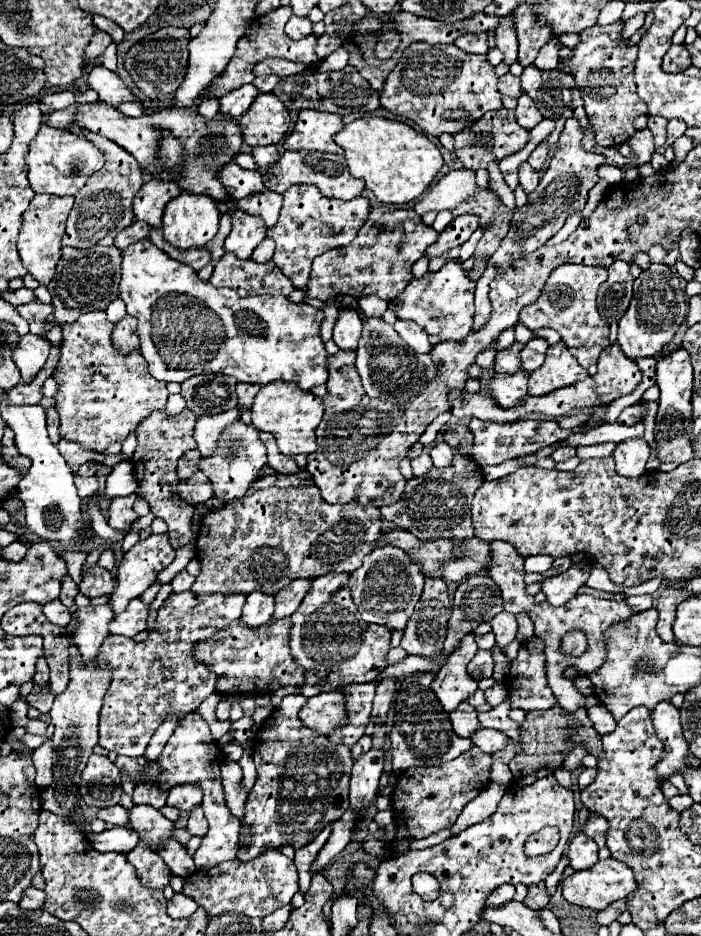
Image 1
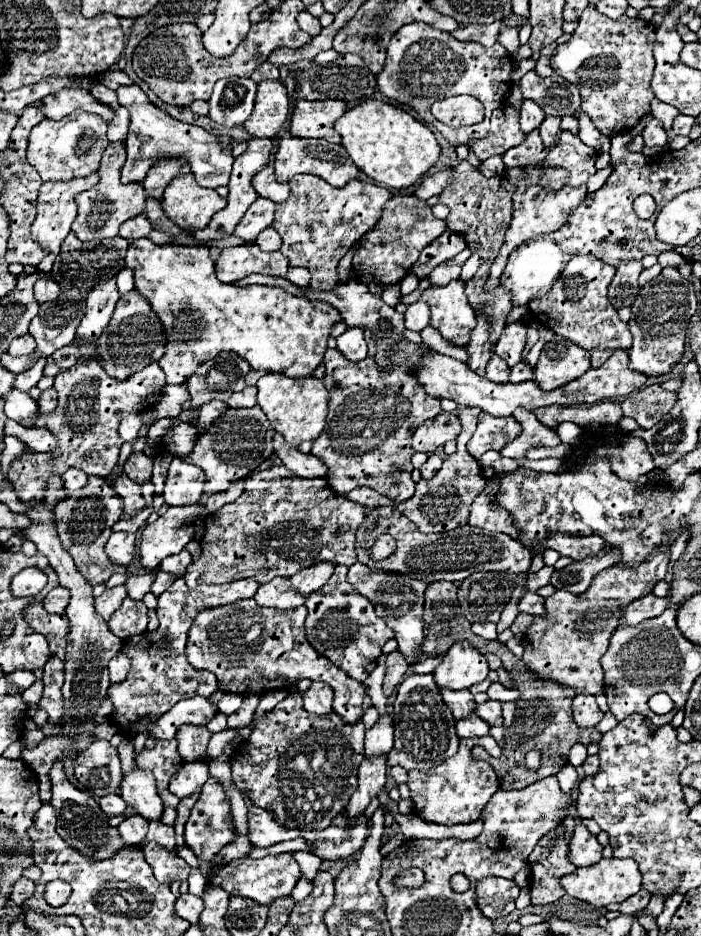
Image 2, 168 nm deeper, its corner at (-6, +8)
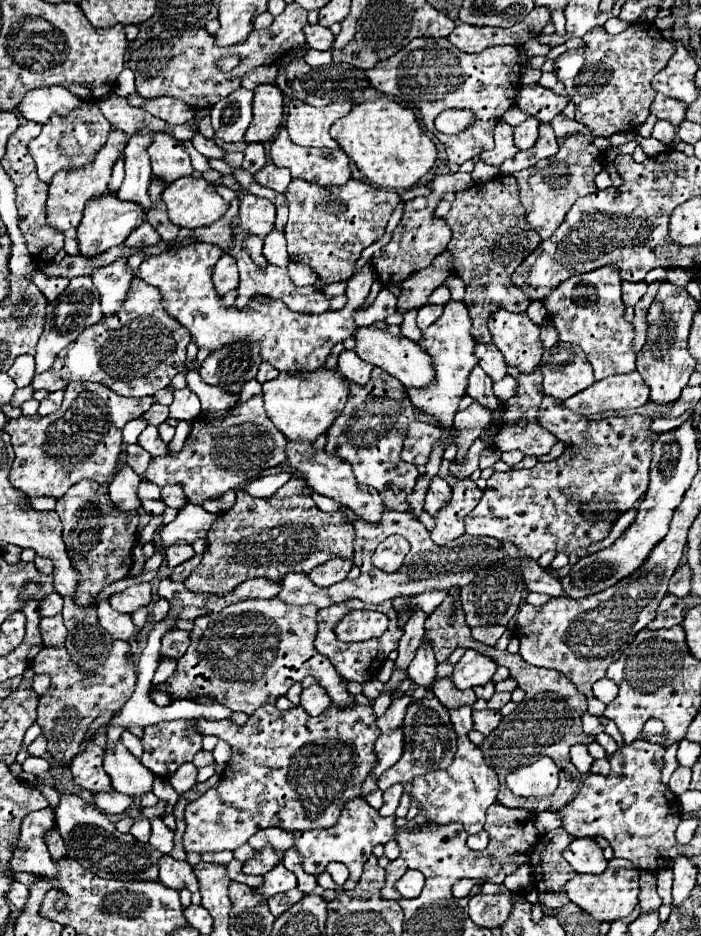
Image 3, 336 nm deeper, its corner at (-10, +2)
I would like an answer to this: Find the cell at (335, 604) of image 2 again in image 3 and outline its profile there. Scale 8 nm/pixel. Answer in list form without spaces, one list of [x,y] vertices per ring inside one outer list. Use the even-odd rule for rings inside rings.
[[[347,599],[343,603],[335,603],[331,607],[325,607],[317,613],[317,639],[315,639],[315,649],[325,655],[333,667],[337,669],[337,673],[347,679],[347,681],[357,681],[357,683],[365,683],[365,681],[371,681],[377,677],[377,671],[379,671],[379,665],[387,659],[387,655],[397,649],[397,643],[401,639],[401,633],[403,629],[399,629],[397,625],[397,613],[393,609],[393,603],[391,601],[383,601],[379,605],[369,605],[369,603],[363,603],[359,599]],[[355,609],[371,609],[371,611],[379,611],[379,613],[385,613],[389,617],[389,629],[379,637],[379,639],[371,639],[371,641],[357,641],[357,643],[345,643],[345,641],[339,641],[337,635],[335,635],[335,625],[351,611]]]

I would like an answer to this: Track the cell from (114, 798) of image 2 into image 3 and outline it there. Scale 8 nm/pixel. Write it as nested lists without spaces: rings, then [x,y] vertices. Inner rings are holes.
[[[97,793],[95,795],[95,805],[99,811],[107,813],[107,815],[123,815],[125,811],[131,809],[133,799],[131,797],[123,797],[123,793]]]

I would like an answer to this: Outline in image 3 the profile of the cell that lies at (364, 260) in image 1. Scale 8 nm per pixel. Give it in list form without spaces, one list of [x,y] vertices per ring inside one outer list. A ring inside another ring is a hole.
[[[433,193],[429,197],[415,197],[411,201],[405,201],[401,223],[395,227],[391,241],[371,257],[371,265],[375,269],[379,283],[389,287],[405,281],[409,275],[427,267],[439,253],[447,249],[447,243],[451,239],[451,229],[445,223],[445,219],[435,217],[435,207],[439,201],[441,197]]]

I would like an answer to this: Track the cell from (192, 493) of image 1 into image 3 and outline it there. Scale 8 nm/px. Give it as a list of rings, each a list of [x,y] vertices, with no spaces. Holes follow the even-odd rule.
[[[165,485],[161,489],[161,499],[167,507],[175,507],[175,509],[181,509],[183,505],[187,505],[187,497],[185,497],[185,491],[183,491],[183,485]]]

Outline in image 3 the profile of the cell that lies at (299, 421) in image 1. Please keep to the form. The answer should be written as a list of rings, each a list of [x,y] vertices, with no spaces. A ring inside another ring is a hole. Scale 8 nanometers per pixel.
[[[325,367],[313,373],[281,373],[277,379],[263,383],[263,399],[269,419],[289,441],[315,443],[315,439],[325,435],[335,417],[343,411],[347,401],[347,383],[339,371],[329,371]]]

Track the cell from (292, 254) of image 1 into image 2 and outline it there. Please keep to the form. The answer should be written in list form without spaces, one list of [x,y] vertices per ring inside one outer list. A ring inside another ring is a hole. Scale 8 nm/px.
[[[295,175],[289,181],[289,185],[291,185],[291,195],[289,195],[287,201],[277,205],[275,221],[273,221],[273,229],[283,239],[281,253],[289,259],[291,265],[307,267],[311,271],[311,289],[331,291],[331,287],[335,287],[337,281],[339,281],[337,265],[339,265],[341,257],[351,249],[351,245],[357,239],[361,239],[367,231],[371,231],[371,227],[375,227],[385,203],[393,197],[393,193],[385,187],[365,183],[365,181],[359,181],[359,179],[353,179],[345,187],[331,187],[327,181],[323,181],[315,175]]]

